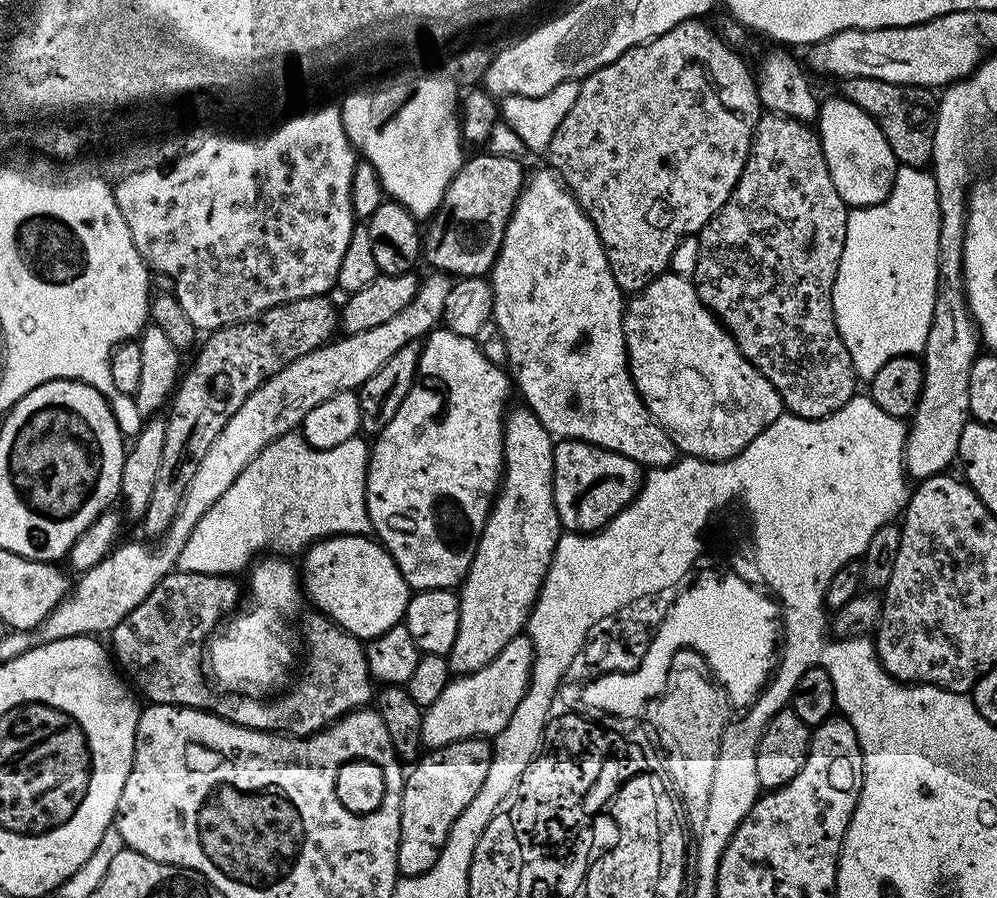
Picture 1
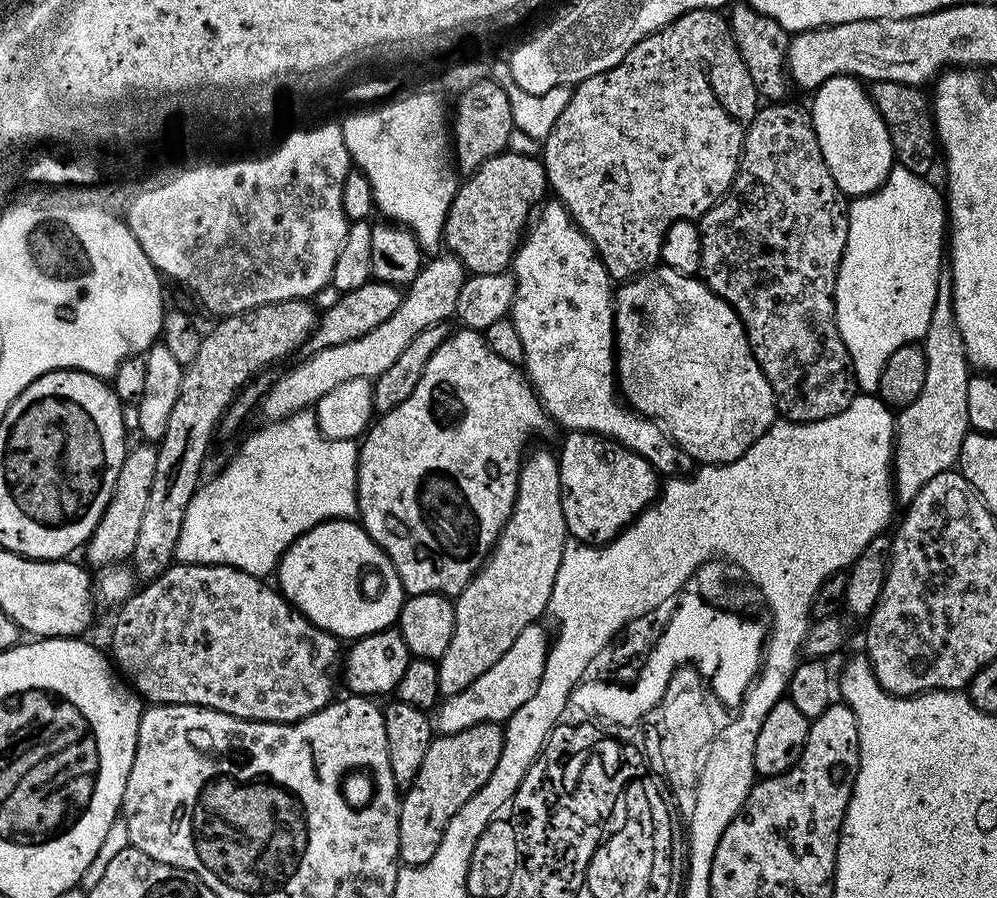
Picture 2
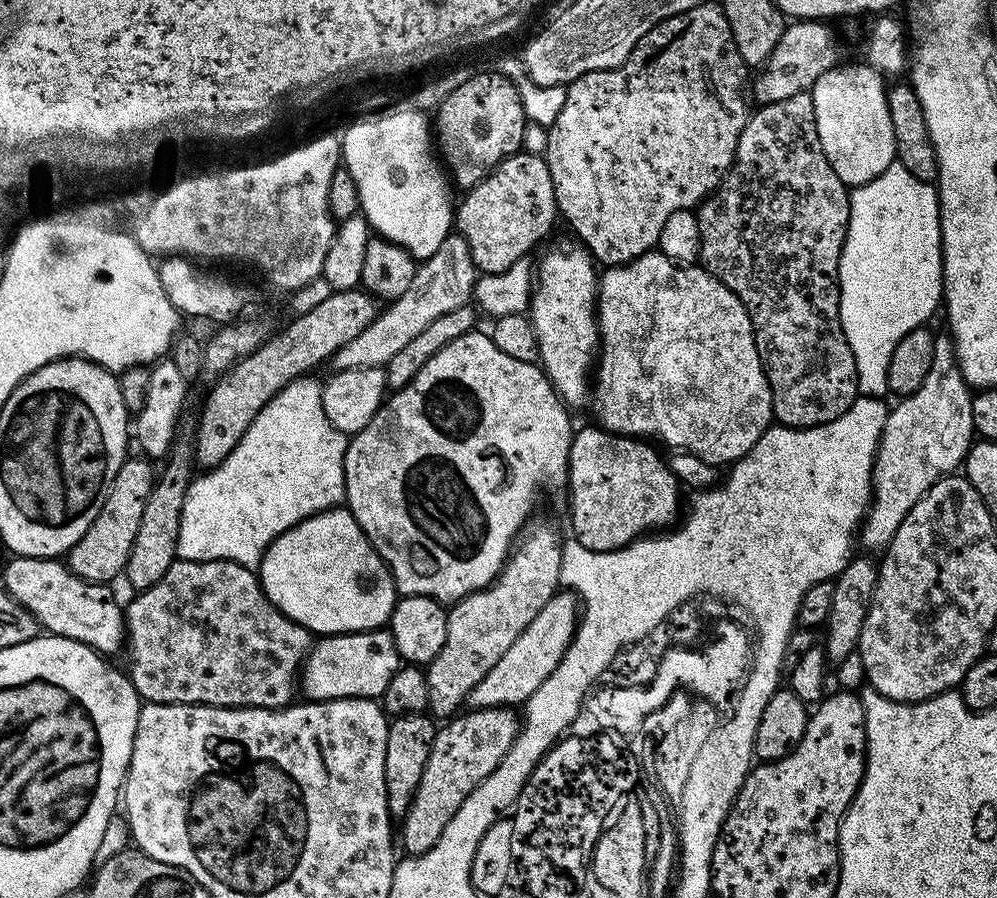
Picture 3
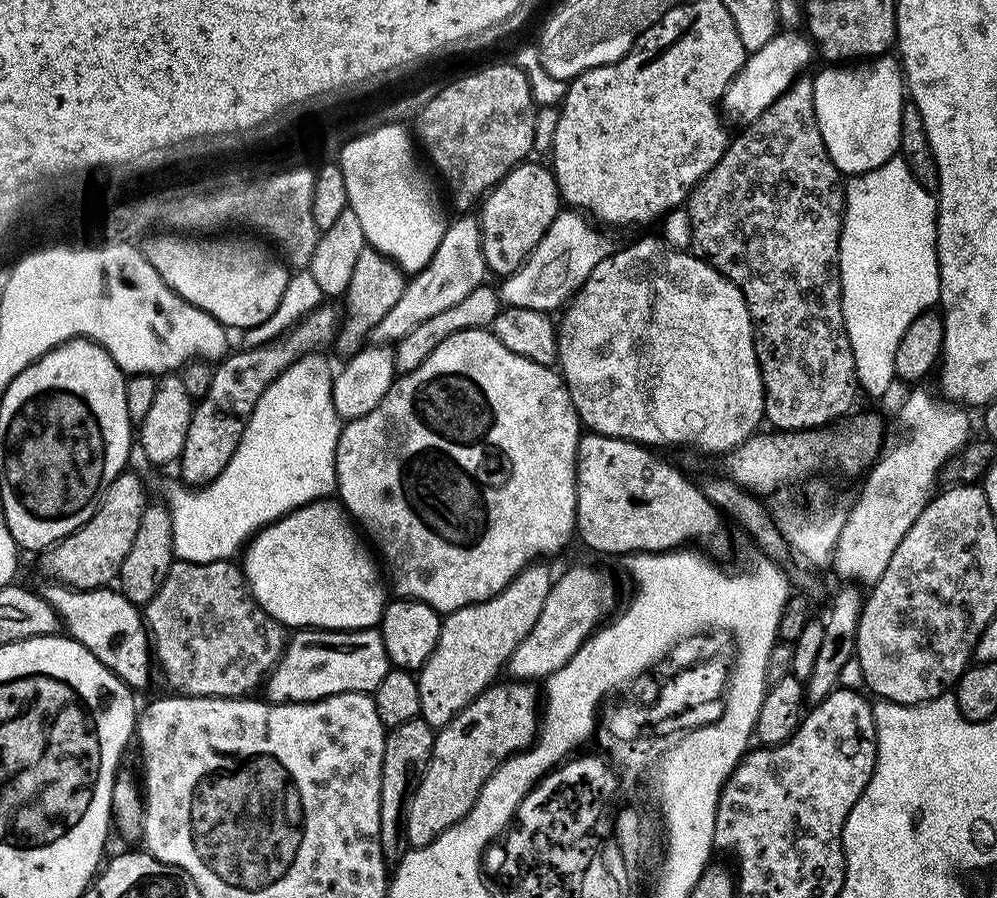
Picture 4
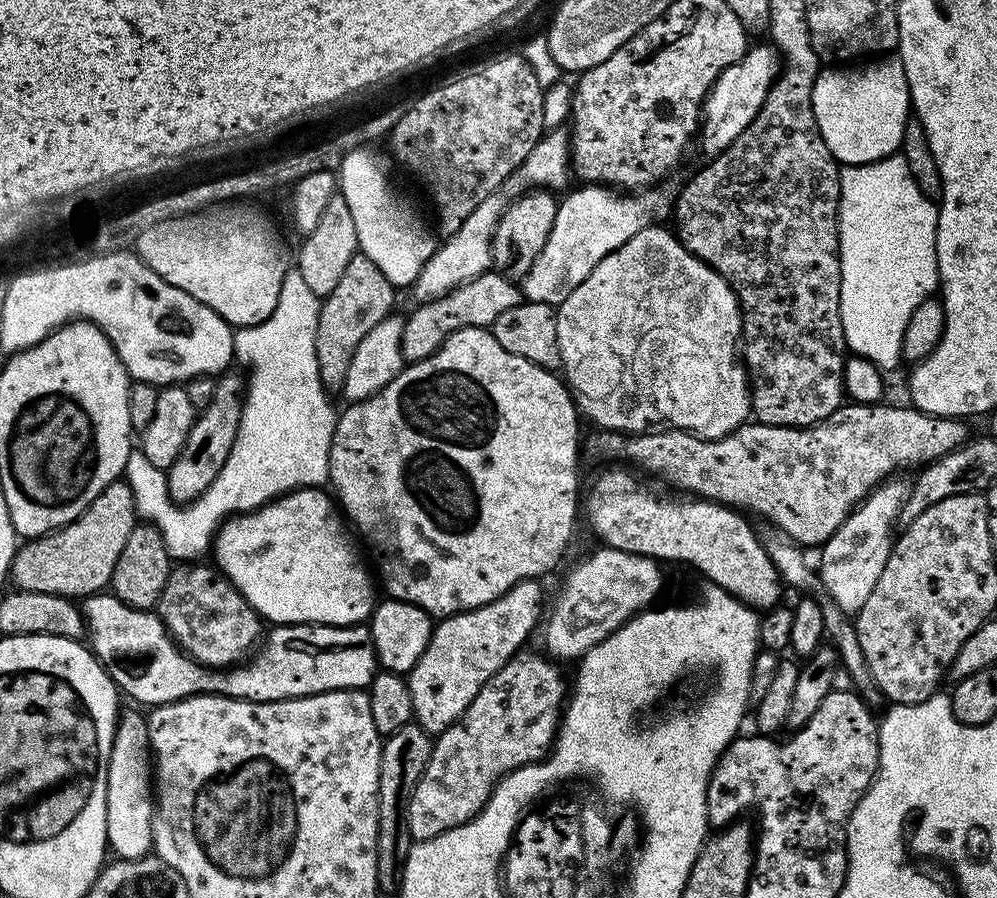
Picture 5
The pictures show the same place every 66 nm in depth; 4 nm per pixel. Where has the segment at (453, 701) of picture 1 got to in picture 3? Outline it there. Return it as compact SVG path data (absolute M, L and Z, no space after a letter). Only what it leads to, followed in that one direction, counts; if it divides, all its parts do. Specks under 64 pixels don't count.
M571 590L557 591L555 596L538 610L538 615L518 634L514 646L498 658L498 666L470 690L466 701L469 709L473 708L502 708L505 706L523 705L550 678L554 666L562 662L564 652L570 646L572 637L576 635L576 626L578 623L578 597Z

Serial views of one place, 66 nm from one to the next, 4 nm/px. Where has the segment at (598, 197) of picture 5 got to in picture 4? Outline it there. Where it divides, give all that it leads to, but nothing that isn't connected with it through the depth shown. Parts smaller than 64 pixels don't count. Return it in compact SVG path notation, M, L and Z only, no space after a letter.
M561 210L554 222L550 222L550 230L546 230L542 242L534 246L523 266L499 281L501 301L509 308L525 308L549 314L555 313L555 308L563 309L580 291L594 266L598 266L598 262L614 251L614 244L599 230L587 215L576 210Z

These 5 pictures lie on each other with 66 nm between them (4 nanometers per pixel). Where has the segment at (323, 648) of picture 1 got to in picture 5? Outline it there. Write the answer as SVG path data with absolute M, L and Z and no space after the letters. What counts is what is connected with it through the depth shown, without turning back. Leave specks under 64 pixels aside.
M180 562L173 567L160 595L158 615L172 639L193 660L208 668L227 670L261 643L262 618L223 572L200 563L204 562Z

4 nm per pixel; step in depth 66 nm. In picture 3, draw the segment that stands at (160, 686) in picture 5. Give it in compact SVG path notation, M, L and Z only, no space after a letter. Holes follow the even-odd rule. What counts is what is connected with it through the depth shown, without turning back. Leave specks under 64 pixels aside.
M16 556L4 568L3 591L13 598L40 623L41 629L53 636L76 640L95 652L109 654L125 647L126 629L122 604L112 597L108 584L92 584L78 578L67 563L56 558ZM387 630L370 632L337 632L324 634L308 649L304 657L298 684L309 701L362 698L376 700L383 697L390 678L402 666L394 638Z

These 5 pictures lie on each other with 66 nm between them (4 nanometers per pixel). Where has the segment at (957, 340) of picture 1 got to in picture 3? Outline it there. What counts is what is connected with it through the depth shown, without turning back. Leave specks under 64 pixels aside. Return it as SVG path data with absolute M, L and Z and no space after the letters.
M937 335L934 344L934 359L930 366L929 374L922 382L922 386L914 394L901 397L891 407L887 420L883 426L883 434L880 436L880 444L877 448L876 459L872 467L873 497L870 507L865 513L865 519L861 525L858 540L867 547L867 551L885 549L889 541L898 530L898 526L905 520L906 514L913 509L930 486L950 473L953 473L967 459L968 452L975 439L973 426L973 391L965 382L961 368L957 364L955 345L949 335Z

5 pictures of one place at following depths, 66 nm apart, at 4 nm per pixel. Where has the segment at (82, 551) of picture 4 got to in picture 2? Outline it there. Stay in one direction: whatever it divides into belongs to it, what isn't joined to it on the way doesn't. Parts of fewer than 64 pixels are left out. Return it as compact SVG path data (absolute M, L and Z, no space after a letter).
M140 442L136 449L129 451L124 457L122 466L118 470L116 491L112 500L106 506L104 517L92 531L88 539L86 553L87 563L93 569L103 570L127 561L134 550L134 542L138 542L138 529L142 523L142 514L146 514L146 501L150 499L150 486L154 482L154 470L158 466L158 454L151 443Z

